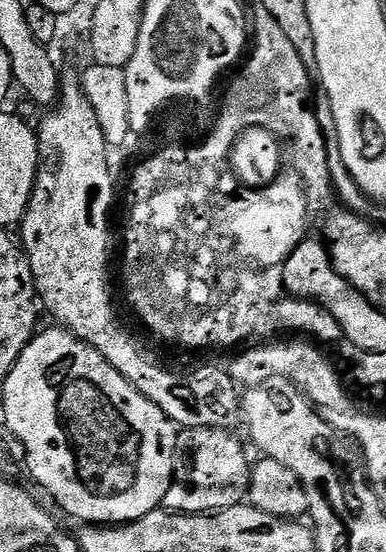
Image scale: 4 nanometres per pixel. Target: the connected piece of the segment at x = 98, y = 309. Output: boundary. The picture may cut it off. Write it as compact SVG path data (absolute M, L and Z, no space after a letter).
M63 73L58 87L58 100L49 111L50 114L39 126L36 126L38 136L38 171L34 181L34 191L30 203L20 223L20 241L26 251L34 288L41 305L55 318L61 329L70 331L80 340L87 342L124 380L136 388L164 416L168 416L179 428L216 428L230 430L240 422L240 390L222 368L217 368L211 374L198 374L195 378L181 378L154 362L149 362L142 355L138 342L122 327L118 314L114 311L114 302L110 299L110 286L106 277L110 274L110 209L114 206L114 178L110 175L110 155L101 132L100 123L93 112L92 104L82 87L79 75Z

